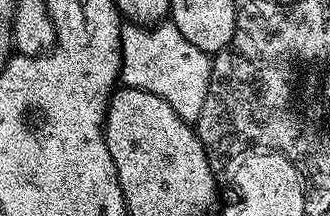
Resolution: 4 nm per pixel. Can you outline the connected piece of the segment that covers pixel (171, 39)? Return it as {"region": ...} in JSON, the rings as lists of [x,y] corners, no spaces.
{"region":[[[159,22],[153,26],[122,24],[121,83],[164,98],[180,118],[197,122],[202,116],[208,90],[212,87],[210,60],[211,53],[192,46],[173,22]]]}

